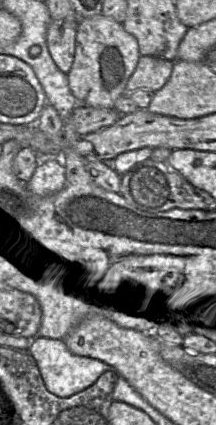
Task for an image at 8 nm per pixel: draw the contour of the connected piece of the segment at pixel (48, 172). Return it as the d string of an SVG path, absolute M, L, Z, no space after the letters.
M60 158L39 160L39 164L26 188L39 196L54 194L62 189L65 183L65 167Z

